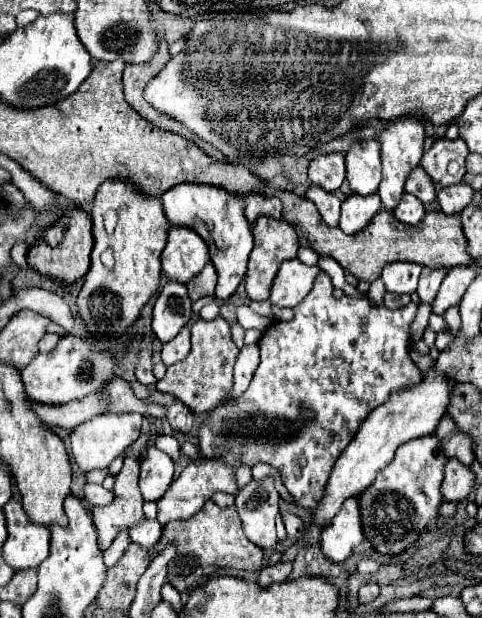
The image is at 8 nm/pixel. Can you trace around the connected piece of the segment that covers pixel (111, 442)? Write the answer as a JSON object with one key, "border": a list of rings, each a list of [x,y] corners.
{"border":[[[105,413],[95,419],[89,419],[87,423],[81,423],[71,431],[71,451],[77,461],[77,465],[83,471],[93,469],[105,469],[111,465],[111,461],[121,455],[137,437],[141,429],[141,415],[139,413]]]}

